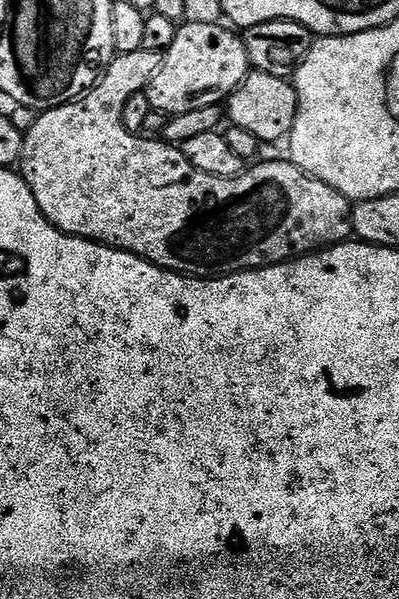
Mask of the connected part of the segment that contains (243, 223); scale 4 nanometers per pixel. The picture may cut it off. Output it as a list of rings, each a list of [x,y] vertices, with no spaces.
[[[136,50],[134,53],[117,55],[108,66],[104,74],[97,80],[91,90],[84,93],[77,100],[62,106],[45,110],[37,114],[36,124],[24,133],[24,148],[20,162],[20,175],[27,181],[28,188],[34,193],[34,201],[38,209],[66,235],[77,235],[80,239],[90,239],[118,251],[128,251],[140,259],[146,259],[155,267],[163,267],[165,271],[179,271],[181,275],[193,277],[215,277],[217,275],[236,275],[239,271],[257,271],[260,267],[272,267],[276,263],[286,263],[301,255],[310,255],[313,251],[323,251],[325,247],[334,247],[343,243],[352,235],[353,204],[341,191],[336,191],[330,185],[318,181],[312,175],[307,175],[301,167],[296,167],[291,161],[284,163],[260,163],[257,167],[249,166],[240,175],[227,179],[214,177],[210,173],[202,173],[184,156],[179,146],[161,141],[156,137],[141,137],[128,131],[122,121],[122,110],[136,92],[147,88],[148,82],[162,65],[163,51]]]

